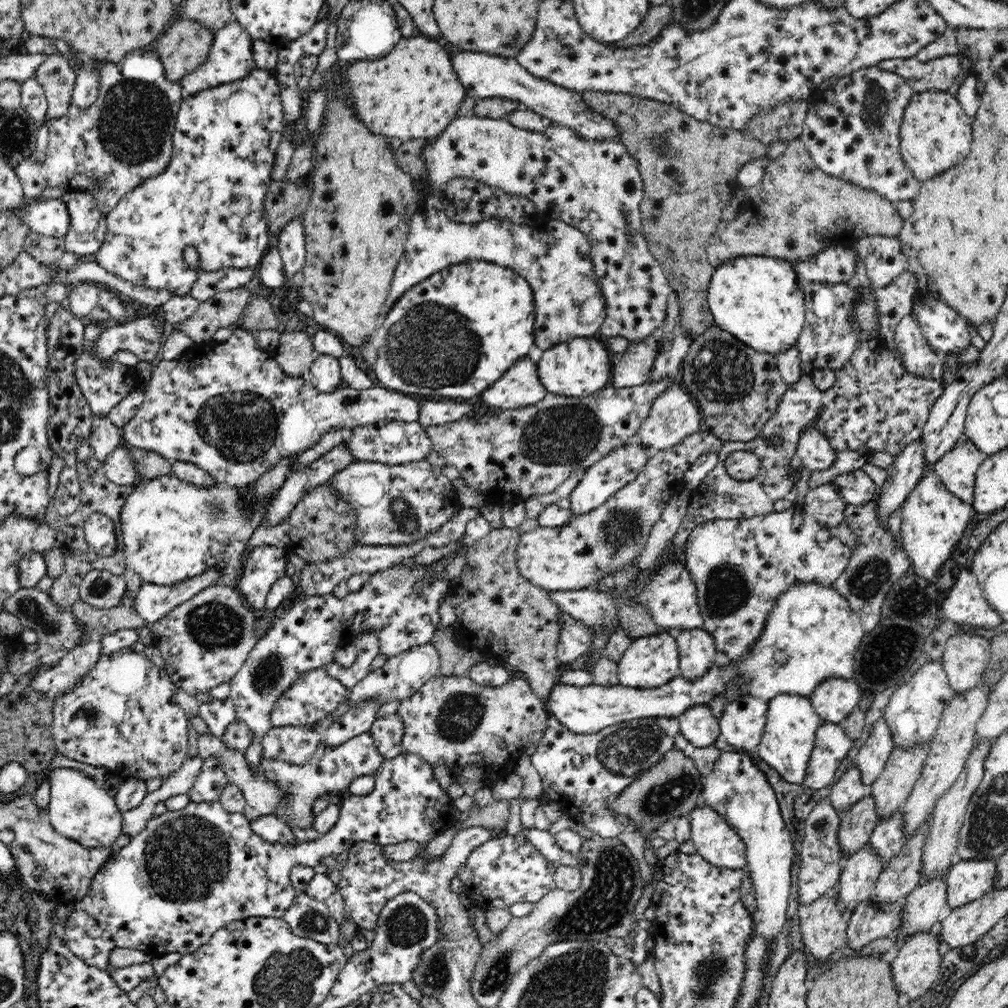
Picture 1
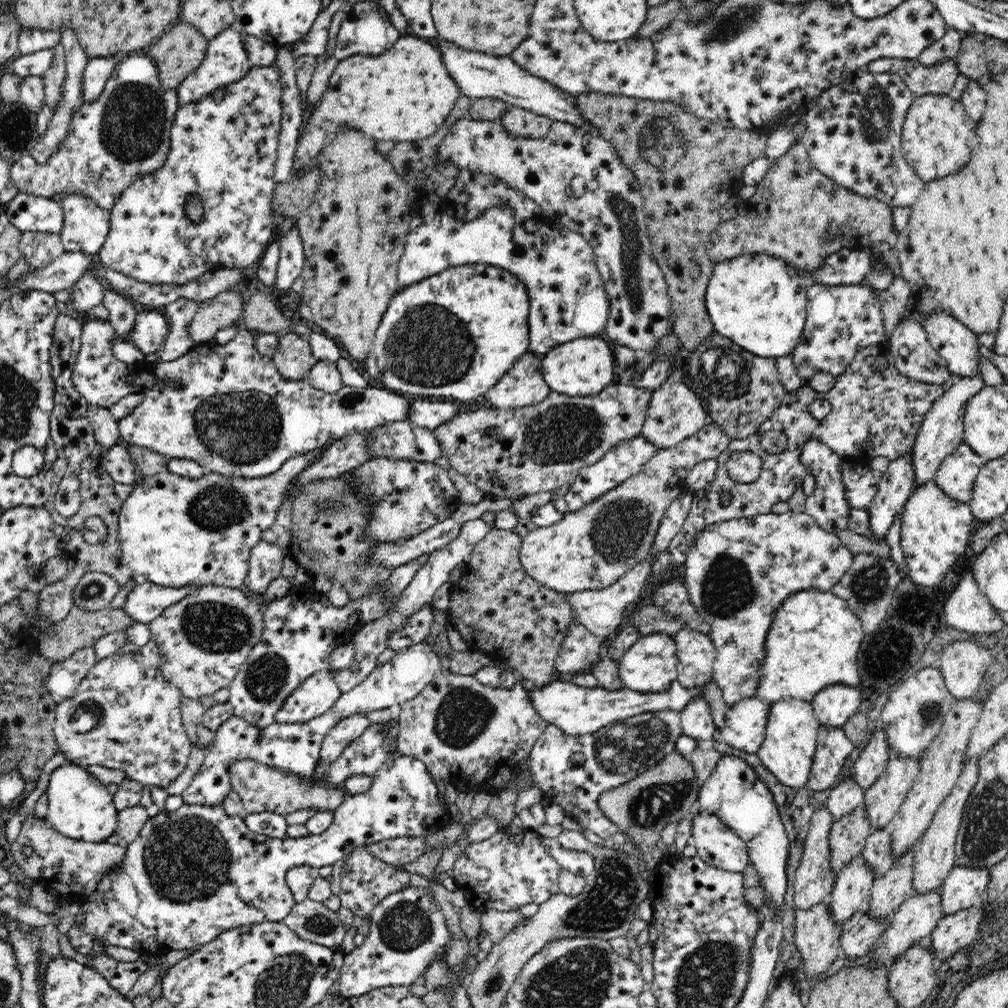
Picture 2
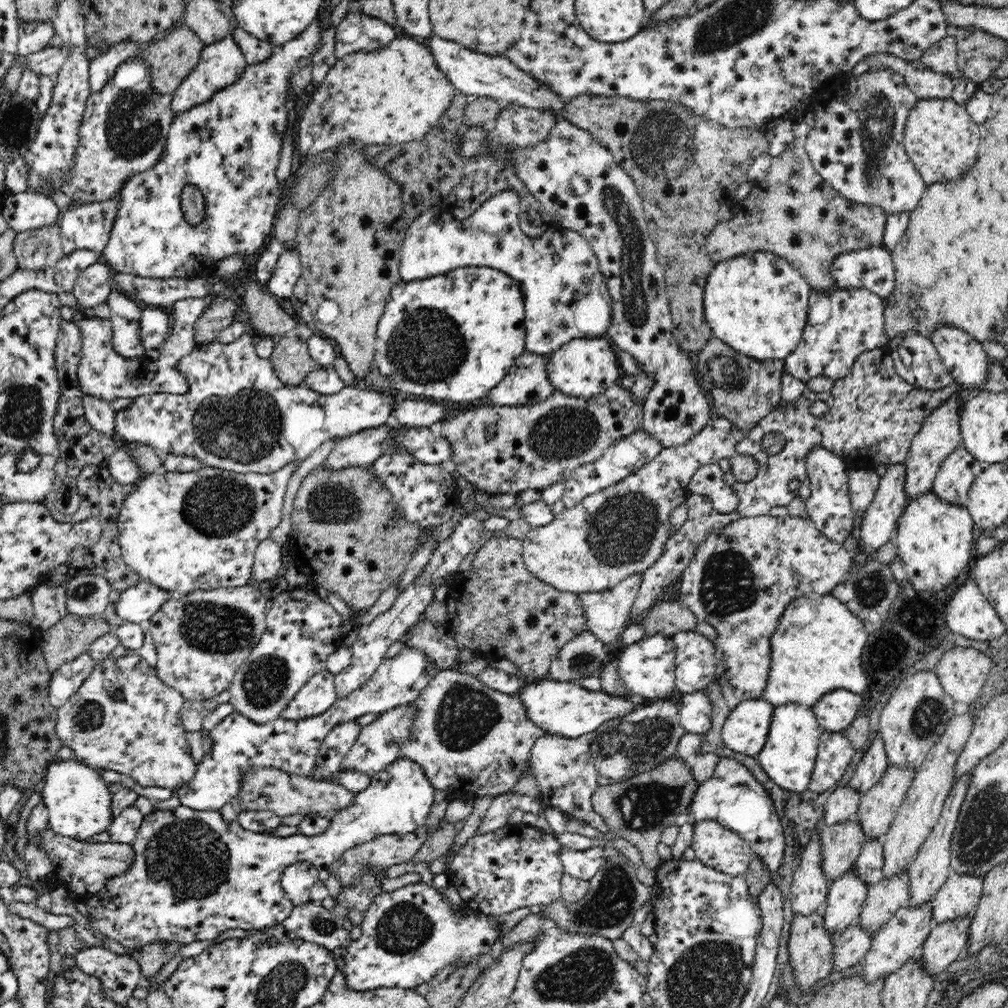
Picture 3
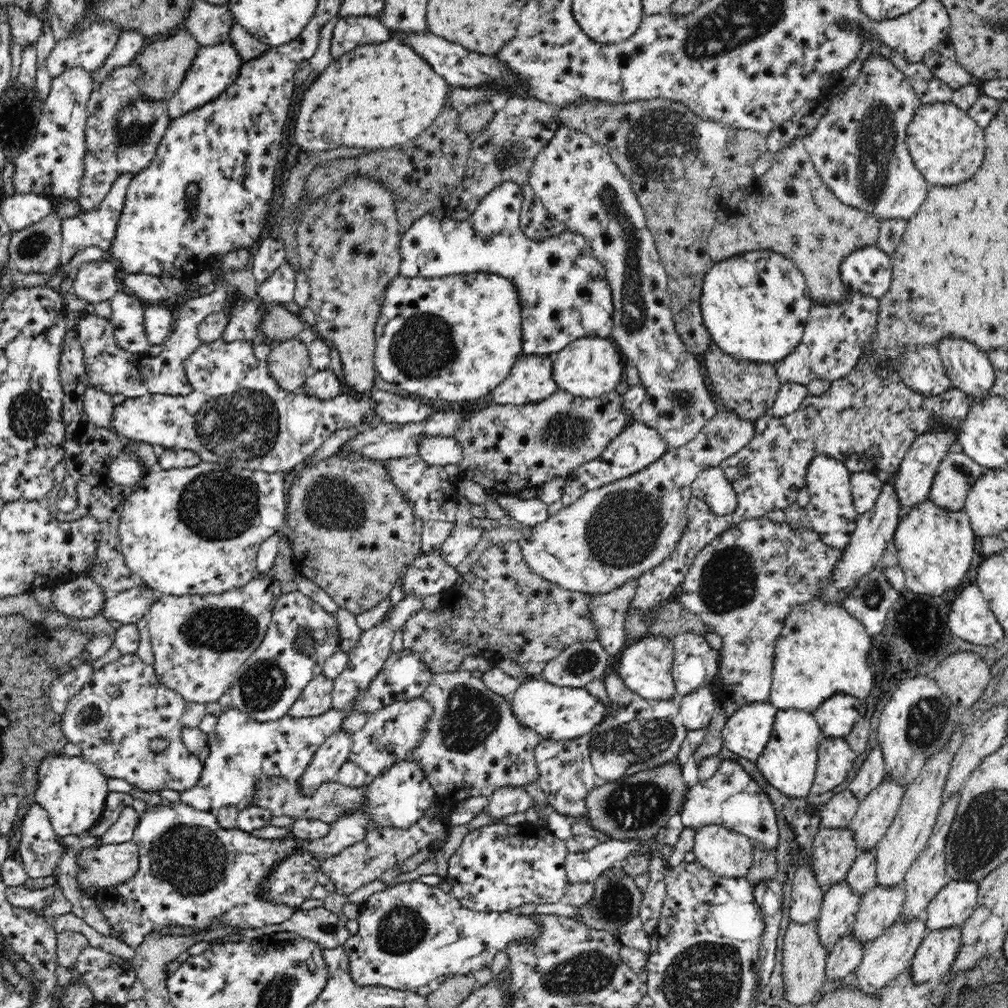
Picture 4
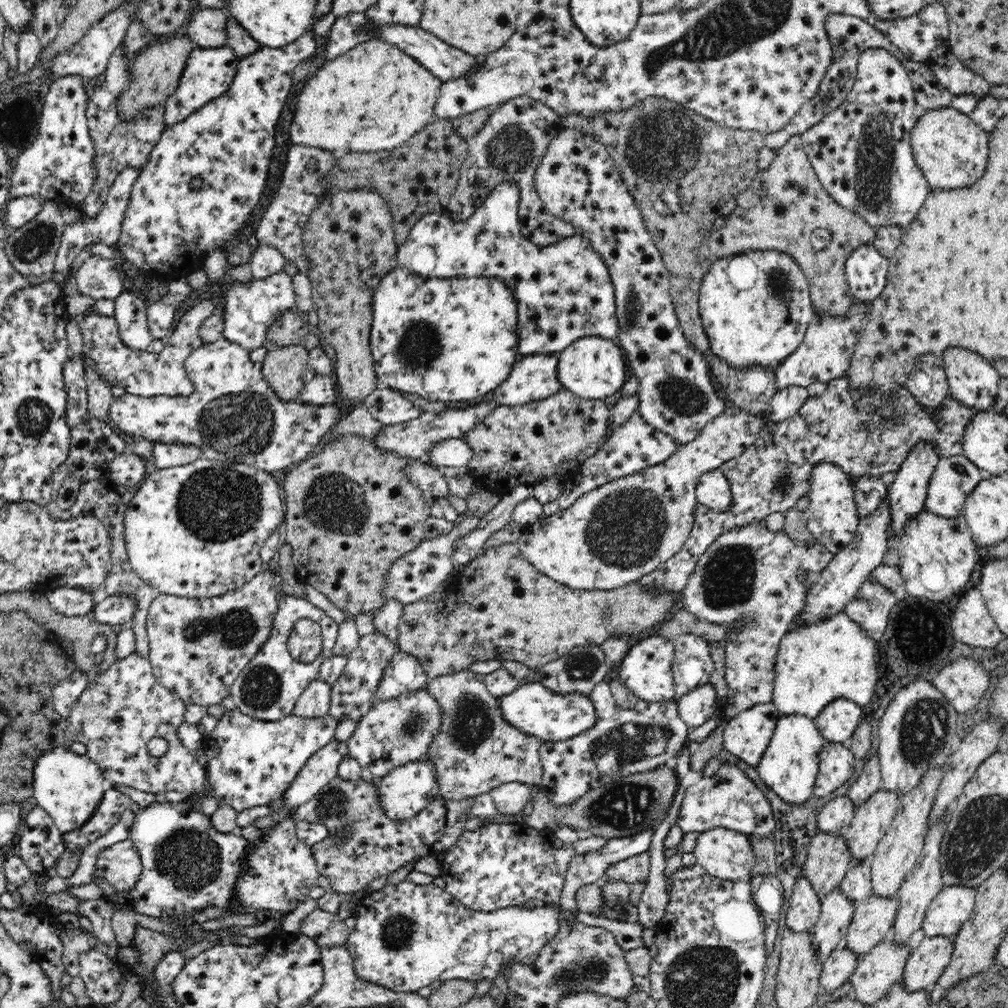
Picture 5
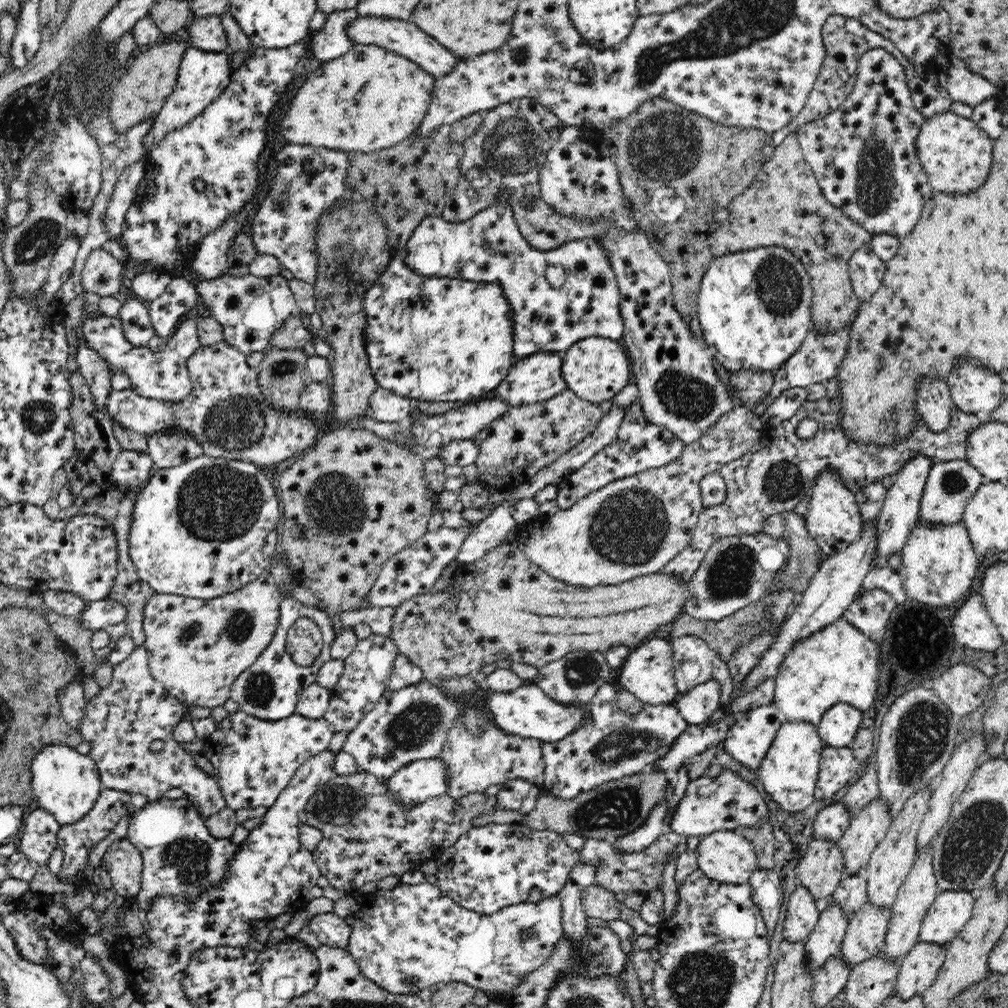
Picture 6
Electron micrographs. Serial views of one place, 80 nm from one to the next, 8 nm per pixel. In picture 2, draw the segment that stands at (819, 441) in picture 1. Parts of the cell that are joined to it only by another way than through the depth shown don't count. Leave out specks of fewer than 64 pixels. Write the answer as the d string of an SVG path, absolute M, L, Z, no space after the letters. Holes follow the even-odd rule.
M812 440L806 446L799 458L801 463L806 467L807 474L813 478L812 494L806 497L805 512L808 514L822 530L835 534L848 529L850 524L850 510L846 493L845 484L843 483L843 458L835 454L826 444L818 440Z

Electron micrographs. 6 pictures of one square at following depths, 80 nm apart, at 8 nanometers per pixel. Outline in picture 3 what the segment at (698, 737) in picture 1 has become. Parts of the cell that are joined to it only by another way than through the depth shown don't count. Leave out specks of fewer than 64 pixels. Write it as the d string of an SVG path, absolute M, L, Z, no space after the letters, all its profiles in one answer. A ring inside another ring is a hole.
M705 691L683 694L679 705L680 724L688 732L704 735L711 726L713 706Z

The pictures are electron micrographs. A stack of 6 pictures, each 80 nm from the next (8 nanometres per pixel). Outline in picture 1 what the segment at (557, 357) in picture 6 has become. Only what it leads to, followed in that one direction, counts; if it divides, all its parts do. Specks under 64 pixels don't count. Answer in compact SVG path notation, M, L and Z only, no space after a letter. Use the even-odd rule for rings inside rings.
M520 360L496 380L478 400L495 411L533 406L547 394L546 387L538 378L536 363L532 360Z

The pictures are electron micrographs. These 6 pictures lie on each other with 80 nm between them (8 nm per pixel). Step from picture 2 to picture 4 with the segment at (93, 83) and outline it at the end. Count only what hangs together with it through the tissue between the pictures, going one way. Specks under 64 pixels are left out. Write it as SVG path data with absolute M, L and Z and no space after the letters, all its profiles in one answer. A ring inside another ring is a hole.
M134 29L122 31L120 40L118 40L118 44L116 44L113 52L110 53L105 65L93 74L94 85L102 82L106 74L112 72L112 68L120 65L130 65L134 62L136 55L144 48L145 39L144 35L134 31Z

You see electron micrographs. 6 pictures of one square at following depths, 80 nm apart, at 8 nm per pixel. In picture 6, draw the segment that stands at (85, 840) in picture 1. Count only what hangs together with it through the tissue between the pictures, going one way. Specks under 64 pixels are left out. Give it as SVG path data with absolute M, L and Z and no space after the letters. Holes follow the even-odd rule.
M46 744L36 752L31 762L31 787L40 808L52 813L61 824L72 824L86 816L100 796L103 786L96 763L66 744Z

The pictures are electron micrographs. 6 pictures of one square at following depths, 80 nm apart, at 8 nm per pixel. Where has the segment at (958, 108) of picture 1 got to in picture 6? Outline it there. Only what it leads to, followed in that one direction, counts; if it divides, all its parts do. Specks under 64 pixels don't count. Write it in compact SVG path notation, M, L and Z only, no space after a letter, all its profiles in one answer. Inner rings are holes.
M946 111L926 119L916 139L917 155L928 182L934 192L968 194L978 190L990 176L993 164L993 141L971 118L958 116Z

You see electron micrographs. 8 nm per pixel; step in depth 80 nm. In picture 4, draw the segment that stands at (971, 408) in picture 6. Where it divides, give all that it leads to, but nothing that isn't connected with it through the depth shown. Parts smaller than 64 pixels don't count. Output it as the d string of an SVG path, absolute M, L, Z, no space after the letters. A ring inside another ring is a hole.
M942 339L937 346L942 364L945 367L951 387L960 390L972 402L980 402L992 396L992 386L996 382L996 370L988 359L988 353L964 339Z

